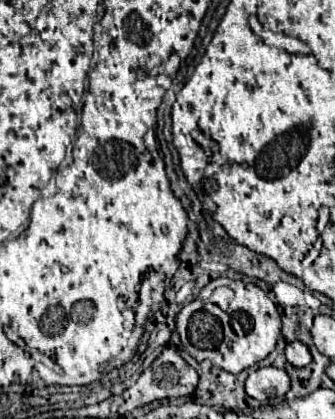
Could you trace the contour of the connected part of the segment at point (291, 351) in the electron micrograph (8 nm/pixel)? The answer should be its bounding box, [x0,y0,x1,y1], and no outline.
[285,342,313,368]

